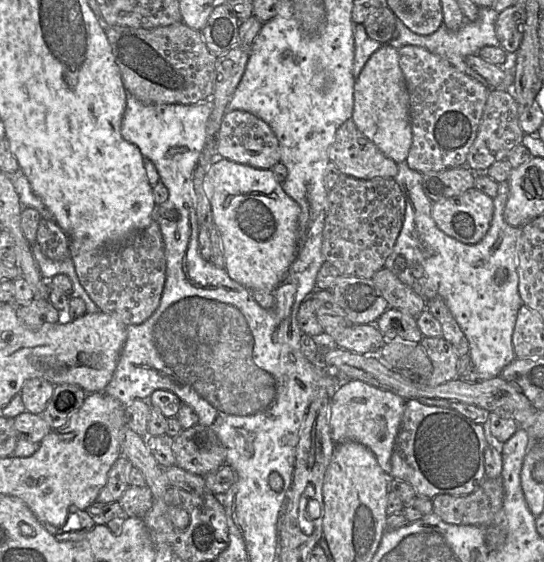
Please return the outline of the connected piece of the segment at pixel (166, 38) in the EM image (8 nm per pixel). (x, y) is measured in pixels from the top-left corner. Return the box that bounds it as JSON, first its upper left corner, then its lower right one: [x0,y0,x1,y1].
[106,22,217,105]

